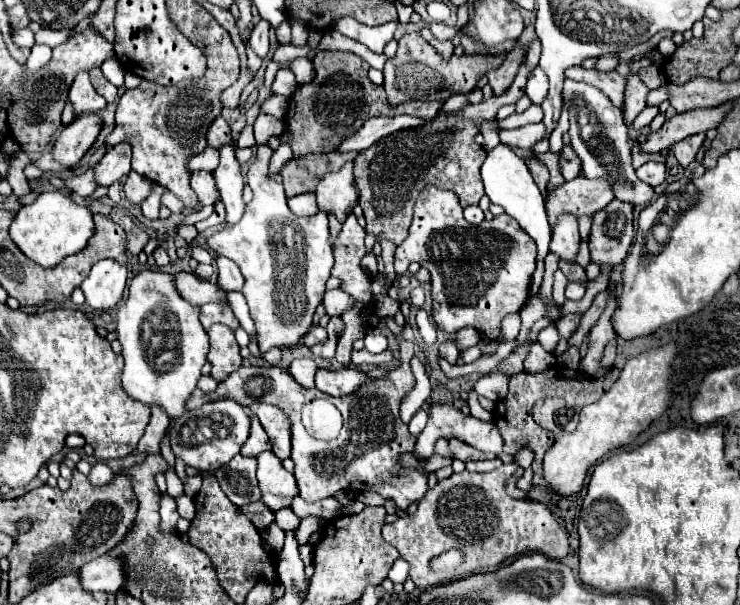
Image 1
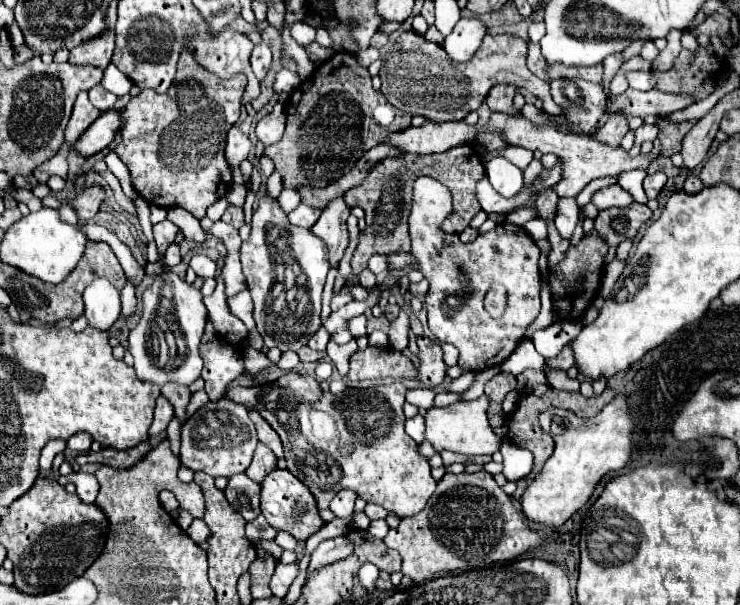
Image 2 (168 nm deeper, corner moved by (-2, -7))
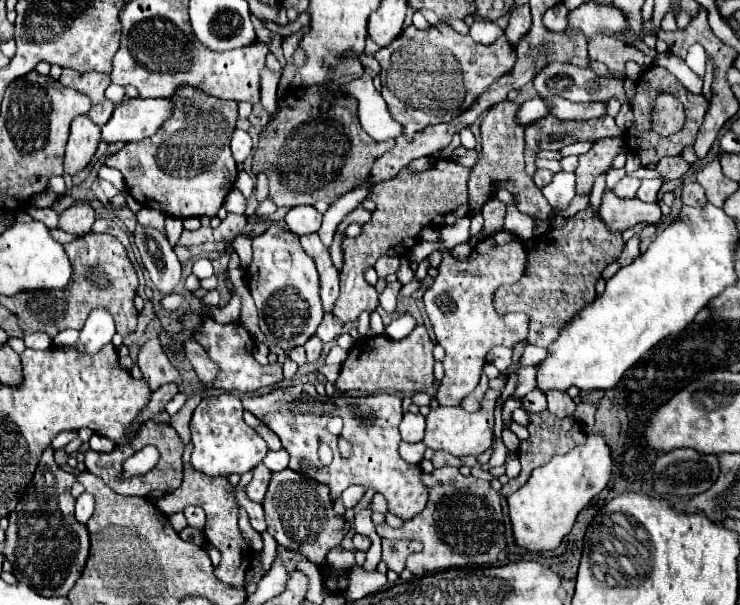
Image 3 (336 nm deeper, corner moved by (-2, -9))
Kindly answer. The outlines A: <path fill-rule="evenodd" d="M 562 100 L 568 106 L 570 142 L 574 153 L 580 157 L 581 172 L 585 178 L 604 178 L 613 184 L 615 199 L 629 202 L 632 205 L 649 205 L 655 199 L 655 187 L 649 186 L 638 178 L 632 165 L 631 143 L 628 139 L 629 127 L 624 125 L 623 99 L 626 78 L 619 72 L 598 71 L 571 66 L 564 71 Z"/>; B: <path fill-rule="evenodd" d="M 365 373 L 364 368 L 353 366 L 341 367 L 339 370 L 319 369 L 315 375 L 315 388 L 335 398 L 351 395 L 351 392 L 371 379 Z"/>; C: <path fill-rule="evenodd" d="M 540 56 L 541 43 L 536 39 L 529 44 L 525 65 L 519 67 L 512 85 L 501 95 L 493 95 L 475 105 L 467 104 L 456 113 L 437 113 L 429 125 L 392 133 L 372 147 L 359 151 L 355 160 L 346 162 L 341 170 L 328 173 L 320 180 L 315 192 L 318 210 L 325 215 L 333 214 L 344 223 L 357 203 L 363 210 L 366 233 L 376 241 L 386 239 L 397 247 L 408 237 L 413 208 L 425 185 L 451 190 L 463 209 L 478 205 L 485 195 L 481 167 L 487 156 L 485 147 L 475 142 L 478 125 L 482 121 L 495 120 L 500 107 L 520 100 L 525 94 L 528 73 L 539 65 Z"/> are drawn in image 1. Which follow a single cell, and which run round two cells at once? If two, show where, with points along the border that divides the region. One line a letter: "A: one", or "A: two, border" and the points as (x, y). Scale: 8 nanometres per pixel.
A: two, border (565, 78), (584, 81), (597, 87), (617, 107), (621, 108)
B: one
C: two, border (353, 161), (352, 175), (358, 193), (357, 202)

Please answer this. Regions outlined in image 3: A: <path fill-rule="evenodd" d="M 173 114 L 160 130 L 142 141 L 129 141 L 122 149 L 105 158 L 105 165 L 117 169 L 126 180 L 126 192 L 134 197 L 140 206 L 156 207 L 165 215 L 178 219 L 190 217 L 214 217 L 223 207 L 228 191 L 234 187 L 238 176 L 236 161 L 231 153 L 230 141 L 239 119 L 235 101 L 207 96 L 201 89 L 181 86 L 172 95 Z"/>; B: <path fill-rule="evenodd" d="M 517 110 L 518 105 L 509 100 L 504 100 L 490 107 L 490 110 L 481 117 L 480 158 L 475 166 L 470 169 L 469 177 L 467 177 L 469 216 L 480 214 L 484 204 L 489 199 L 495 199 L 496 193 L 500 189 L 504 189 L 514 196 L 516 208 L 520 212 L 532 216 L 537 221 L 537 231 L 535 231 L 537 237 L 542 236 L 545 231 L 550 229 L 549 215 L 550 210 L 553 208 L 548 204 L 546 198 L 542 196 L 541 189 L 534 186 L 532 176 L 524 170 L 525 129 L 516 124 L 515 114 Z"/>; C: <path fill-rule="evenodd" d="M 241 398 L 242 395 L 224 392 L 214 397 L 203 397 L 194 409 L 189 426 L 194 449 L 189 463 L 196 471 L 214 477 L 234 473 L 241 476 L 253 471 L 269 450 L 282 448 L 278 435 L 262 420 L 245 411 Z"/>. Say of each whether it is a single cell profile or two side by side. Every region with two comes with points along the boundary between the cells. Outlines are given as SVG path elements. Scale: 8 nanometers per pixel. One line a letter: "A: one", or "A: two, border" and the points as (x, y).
A: one
B: one
C: two, border (244, 410), (242, 412), (243, 420), (265, 442), (269, 449)

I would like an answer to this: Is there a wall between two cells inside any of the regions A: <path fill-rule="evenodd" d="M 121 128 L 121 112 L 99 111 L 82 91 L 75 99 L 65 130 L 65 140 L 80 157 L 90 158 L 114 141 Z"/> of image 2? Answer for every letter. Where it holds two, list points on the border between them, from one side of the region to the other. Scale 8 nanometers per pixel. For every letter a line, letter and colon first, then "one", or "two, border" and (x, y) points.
A: two, border (103, 112), (77, 137), (72, 147)

